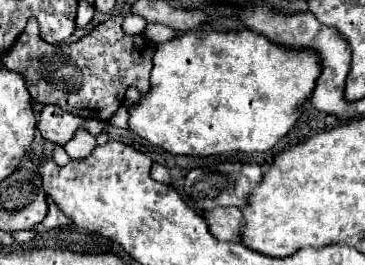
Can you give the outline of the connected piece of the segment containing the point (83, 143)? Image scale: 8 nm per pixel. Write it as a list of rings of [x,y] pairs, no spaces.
[[[78,131],[74,139],[64,145],[70,159],[86,159],[94,147],[96,147],[96,137],[88,135],[86,131]]]

